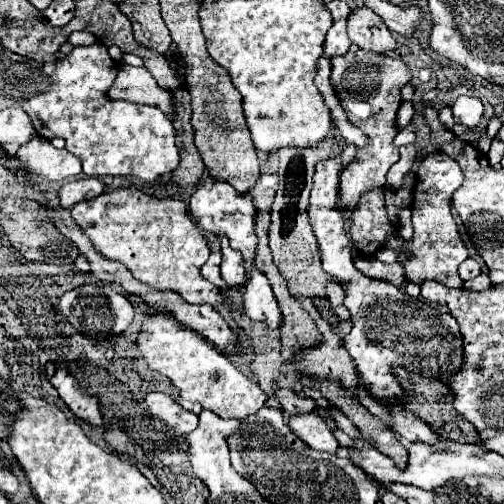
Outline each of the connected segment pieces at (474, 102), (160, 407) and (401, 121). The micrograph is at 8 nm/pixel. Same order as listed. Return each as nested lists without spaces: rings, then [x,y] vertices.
[[[458,97],[458,101],[454,103],[452,111],[454,111],[456,123],[462,123],[464,127],[474,129],[480,123],[480,119],[482,119],[484,107],[482,107],[480,99],[474,99],[474,97]]]
[[[148,393],[144,397],[144,403],[148,405],[154,417],[164,421],[174,431],[176,437],[186,437],[198,427],[198,415],[194,415],[192,411],[186,411],[166,393]]]
[[[403,101],[399,107],[398,113],[397,113],[397,125],[400,129],[403,129],[408,125],[412,117],[415,113],[413,104],[411,101]]]

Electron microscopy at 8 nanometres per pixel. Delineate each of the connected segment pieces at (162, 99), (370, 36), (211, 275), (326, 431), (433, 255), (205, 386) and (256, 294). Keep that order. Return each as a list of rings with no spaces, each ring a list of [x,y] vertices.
[[[122,65],[118,77],[108,91],[110,99],[124,99],[142,105],[158,105],[166,115],[174,117],[174,107],[170,105],[170,91],[160,89],[154,77],[144,67]]]
[[[360,7],[360,9],[352,11],[352,15],[348,19],[348,35],[350,35],[352,43],[356,43],[358,47],[362,47],[366,51],[384,55],[386,51],[396,49],[396,41],[394,41],[390,29],[368,7]]]
[[[212,253],[210,259],[206,261],[206,265],[202,267],[202,277],[208,279],[210,283],[218,285],[220,289],[226,289],[226,283],[220,279],[220,261],[222,261],[222,255],[220,253]]]
[[[318,411],[292,415],[290,429],[296,437],[306,441],[306,445],[310,445],[316,451],[336,453],[338,449],[338,441],[332,433],[332,427],[326,423],[326,415],[320,415]]]
[[[442,151],[430,153],[418,167],[416,185],[414,185],[414,201],[412,201],[412,225],[414,237],[404,243],[404,251],[410,253],[410,259],[402,263],[404,279],[416,285],[422,281],[434,279],[446,287],[462,287],[462,279],[458,275],[458,265],[468,257],[468,249],[458,235],[458,227],[450,213],[452,193],[462,185],[464,175],[458,163]]]
[[[158,311],[144,319],[136,343],[148,367],[168,377],[184,401],[200,403],[204,409],[214,411],[222,419],[228,415],[252,415],[266,401],[266,393],[258,387],[256,381],[248,379],[204,337],[164,311]]]
[[[254,267],[250,269],[248,283],[244,287],[244,313],[250,319],[264,321],[270,329],[280,329],[282,325],[282,311],[276,303],[272,287],[268,279]]]

